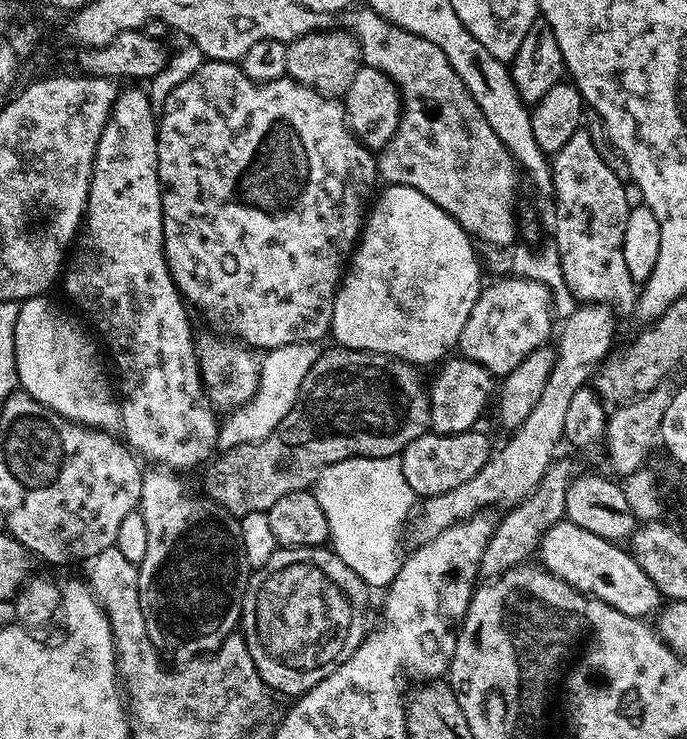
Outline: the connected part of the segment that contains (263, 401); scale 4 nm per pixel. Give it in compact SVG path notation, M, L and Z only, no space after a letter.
M316 342L291 344L265 351L260 360L260 381L256 392L240 408L231 409L225 415L228 416L225 420L223 417L216 434L217 449L225 452L239 444L249 444L261 440L263 436L269 436L294 406L296 395L302 386L302 378L306 378L310 366L314 366L321 351L321 345Z

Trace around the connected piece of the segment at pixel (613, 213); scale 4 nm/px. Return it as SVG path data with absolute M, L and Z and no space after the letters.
M581 130L570 137L570 142L562 150L554 153L550 160L552 166L552 192L556 196L556 237L554 243L560 261L566 286L577 301L586 304L606 304L617 313L631 313L636 307L638 284L630 278L626 270L626 257L622 255L622 238L626 238L626 218L630 201L626 184L614 176L614 172L598 158L590 134Z

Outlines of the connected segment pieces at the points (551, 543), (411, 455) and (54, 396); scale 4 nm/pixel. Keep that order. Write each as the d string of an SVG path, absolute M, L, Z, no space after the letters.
M567 518L546 530L540 540L538 560L547 572L562 578L562 582L574 586L574 590L606 602L627 616L648 618L651 612L652 615L659 613L662 607L658 586L650 580L646 570L638 566L627 547L598 538L598 534L590 534L590 530L582 530L582 526L574 526L574 522Z
M429 430L414 438L414 442L407 444L399 455L402 474L410 490L417 497L427 498L446 494L462 486L462 482L470 482L470 478L474 478L474 474L478 474L478 470L486 466L494 451L494 444L488 441L486 433L480 431L438 434Z
M43 295L23 301L14 322L14 362L19 387L42 402L42 406L62 414L62 418L100 432L119 433L120 401L101 345L67 307L48 299Z

